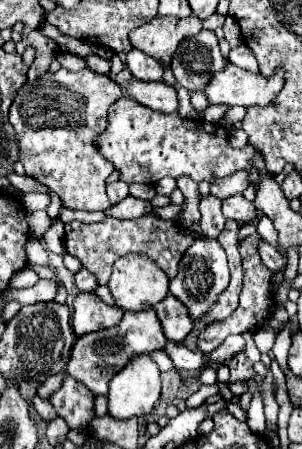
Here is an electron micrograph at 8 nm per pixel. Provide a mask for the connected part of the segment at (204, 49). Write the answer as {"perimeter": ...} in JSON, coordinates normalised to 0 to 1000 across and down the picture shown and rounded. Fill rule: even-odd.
{"perimeter":[[[669,67],[636,85],[596,94],[576,129],[570,160],[596,192],[636,200],[675,200],[702,160],[742,151],[748,138],[722,107],[722,85],[695,67]]]}

